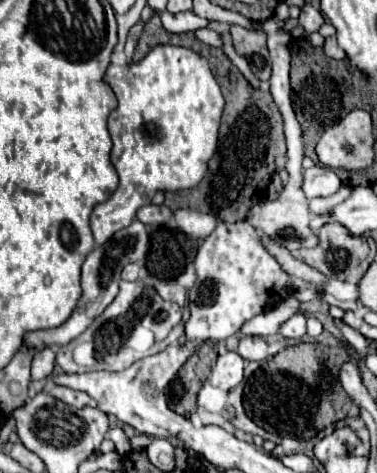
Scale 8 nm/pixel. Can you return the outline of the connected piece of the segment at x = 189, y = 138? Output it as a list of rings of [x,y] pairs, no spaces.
[[[155,45],[137,63],[111,63],[103,81],[113,89],[119,101],[117,109],[109,115],[109,133],[113,139],[111,163],[119,175],[119,187],[105,203],[99,203],[91,213],[91,231],[97,245],[103,245],[119,229],[131,225],[137,209],[149,205],[155,191],[191,189],[203,179],[203,175],[207,173],[207,161],[217,149],[217,129],[225,105],[219,83],[215,81],[207,59],[191,49],[175,45]]]

